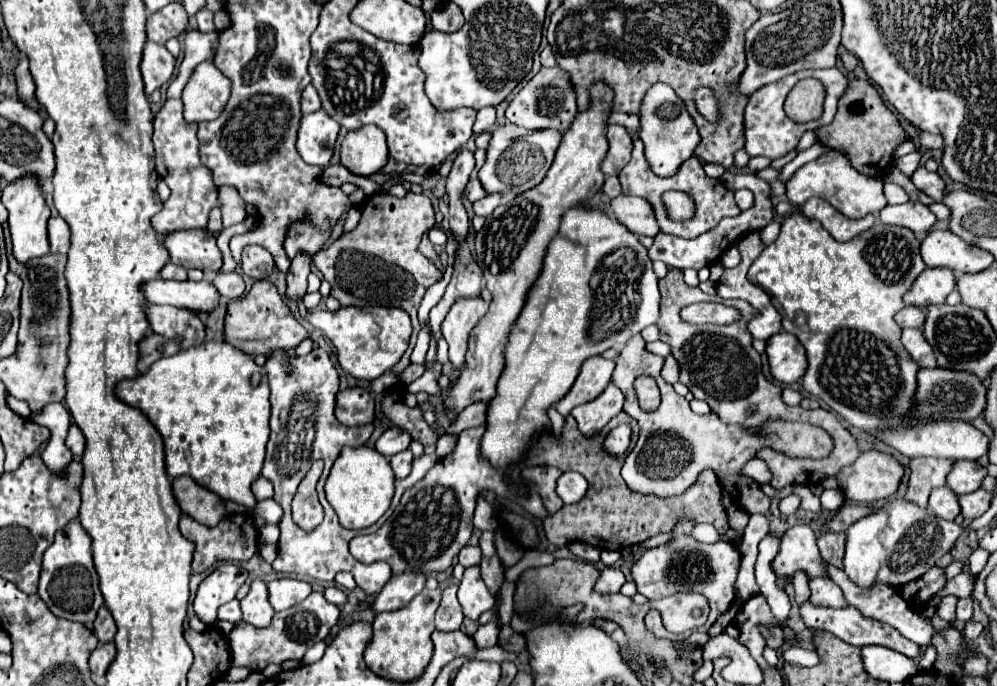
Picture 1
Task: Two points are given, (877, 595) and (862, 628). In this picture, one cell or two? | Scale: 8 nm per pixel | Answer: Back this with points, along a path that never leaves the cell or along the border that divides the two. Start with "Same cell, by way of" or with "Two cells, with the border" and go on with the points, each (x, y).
Two cells, with the border (848, 604), (857, 607), (866, 618), (876, 619), (878, 622), (888, 623), (890, 626), (895, 627), (901, 635), (918, 643), (920, 646)

